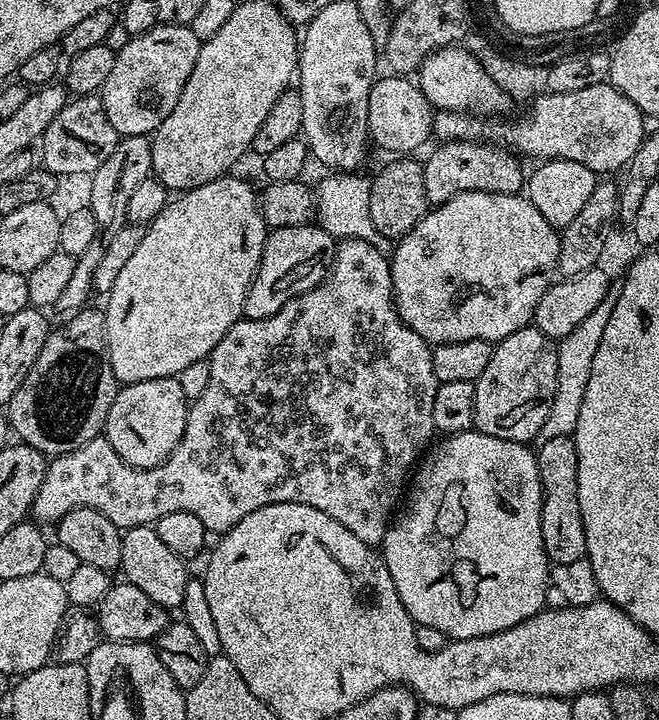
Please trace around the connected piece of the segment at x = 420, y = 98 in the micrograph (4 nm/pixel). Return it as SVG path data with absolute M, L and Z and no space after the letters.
M400 74L381 75L369 92L368 134L388 154L412 154L429 139L433 139L432 118L434 109L420 89L419 83L410 81Z

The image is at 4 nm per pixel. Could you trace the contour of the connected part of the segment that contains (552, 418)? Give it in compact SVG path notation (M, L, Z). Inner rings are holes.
M608 291L606 298L598 302L598 306L585 320L574 326L570 334L566 334L556 344L558 354L558 386L554 390L554 402L550 402L550 414L546 414L546 422L542 422L540 440L572 436L578 426L578 413L582 410L582 398L586 398L586 382L592 379L594 354L598 350L598 342L602 342L602 334L606 330L606 322L610 322L610 314L614 314L616 292Z

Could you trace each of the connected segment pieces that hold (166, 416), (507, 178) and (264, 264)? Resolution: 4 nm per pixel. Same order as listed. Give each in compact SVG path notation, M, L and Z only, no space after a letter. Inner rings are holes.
M175 376L123 385L110 406L102 434L110 446L114 446L114 454L118 454L122 462L135 468L153 468L172 453L174 446L178 446L182 430L186 430L189 403Z
M477 138L475 140L445 140L435 146L437 148L422 160L426 198L429 205L445 204L458 194L474 190L515 196L525 187L526 168L520 165L521 157L499 142Z
M316 222L271 229L264 243L256 277L246 294L244 316L249 320L270 318L270 314L278 314L286 302L317 288L332 267L337 243L336 237Z

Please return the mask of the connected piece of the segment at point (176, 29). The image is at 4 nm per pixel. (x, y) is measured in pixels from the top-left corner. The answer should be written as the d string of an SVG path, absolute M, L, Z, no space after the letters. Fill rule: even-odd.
M163 24L129 38L126 46L116 52L114 66L98 95L118 135L147 136L166 122L166 114L178 106L182 86L190 78L194 62L198 62L201 43L189 25Z

